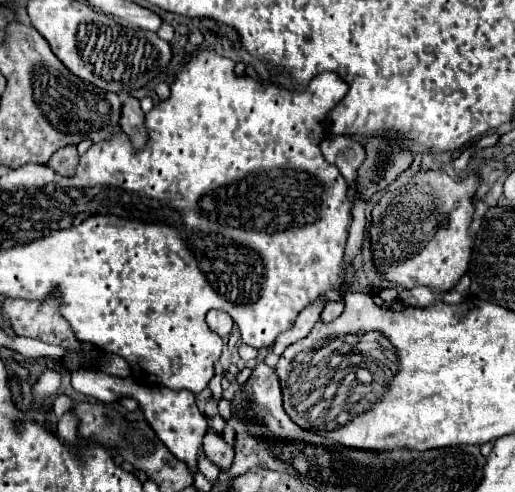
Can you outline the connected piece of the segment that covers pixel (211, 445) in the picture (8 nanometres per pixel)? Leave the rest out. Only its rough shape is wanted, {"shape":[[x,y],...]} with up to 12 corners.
{"shape":[[212,428],[204,438],[204,454],[228,472],[234,448]]}

